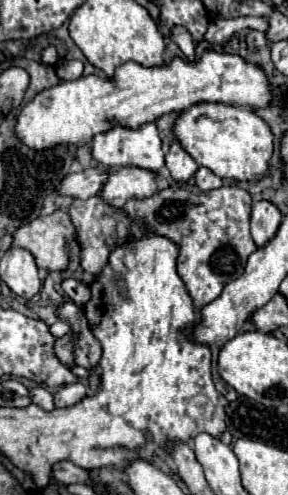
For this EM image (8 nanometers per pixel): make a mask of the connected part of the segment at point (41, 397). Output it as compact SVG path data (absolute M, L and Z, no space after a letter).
M36 387L36 389L32 389L32 391L30 391L30 395L32 395L32 401L34 401L38 407L42 407L44 411L52 411L52 409L54 409L52 395L50 395L46 389Z

